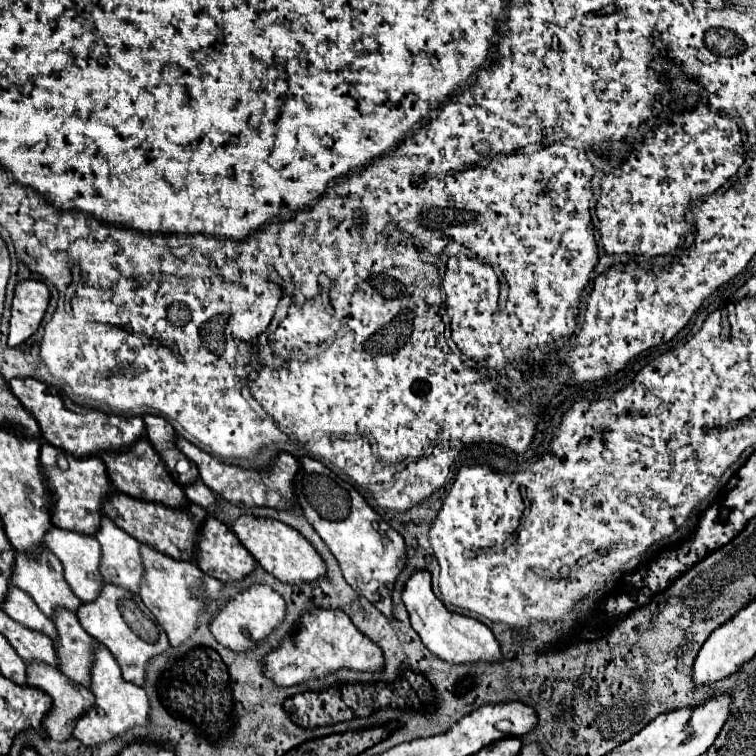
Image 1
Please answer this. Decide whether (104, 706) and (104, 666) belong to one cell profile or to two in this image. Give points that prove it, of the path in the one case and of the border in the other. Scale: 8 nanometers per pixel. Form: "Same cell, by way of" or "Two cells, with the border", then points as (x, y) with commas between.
Same cell, by way of (109, 699)

